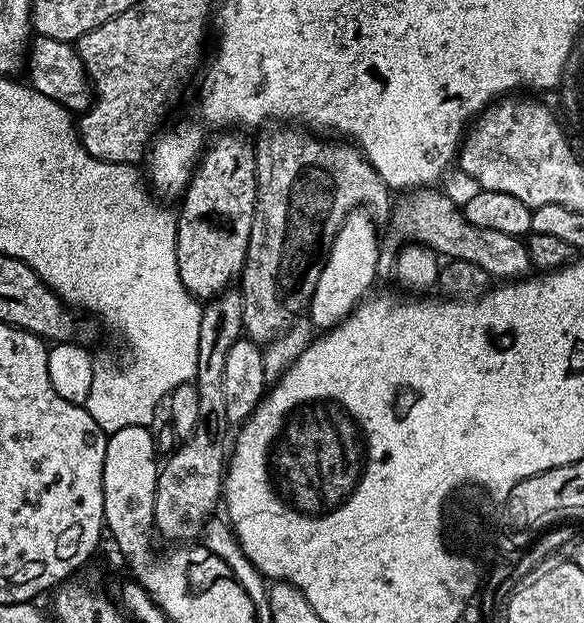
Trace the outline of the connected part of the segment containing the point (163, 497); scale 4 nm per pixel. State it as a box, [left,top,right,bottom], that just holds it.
[154,288,244,544]

